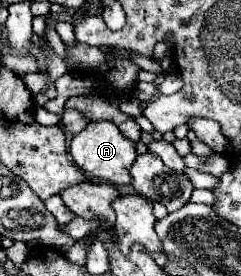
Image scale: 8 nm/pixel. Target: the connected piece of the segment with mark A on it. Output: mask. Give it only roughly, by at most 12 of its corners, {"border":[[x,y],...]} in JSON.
{"border":[[90,121],[70,141],[94,179],[132,183],[136,147],[112,121]]}

